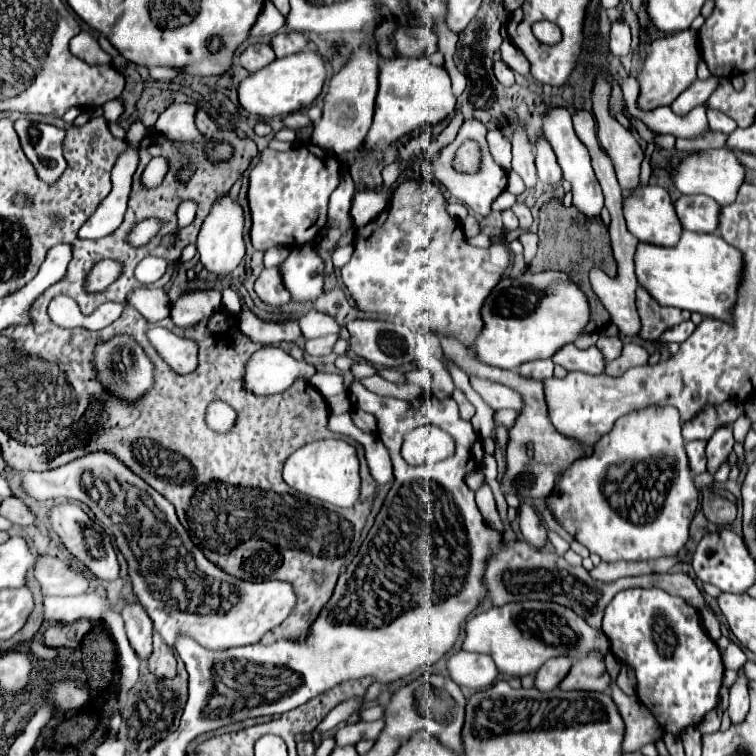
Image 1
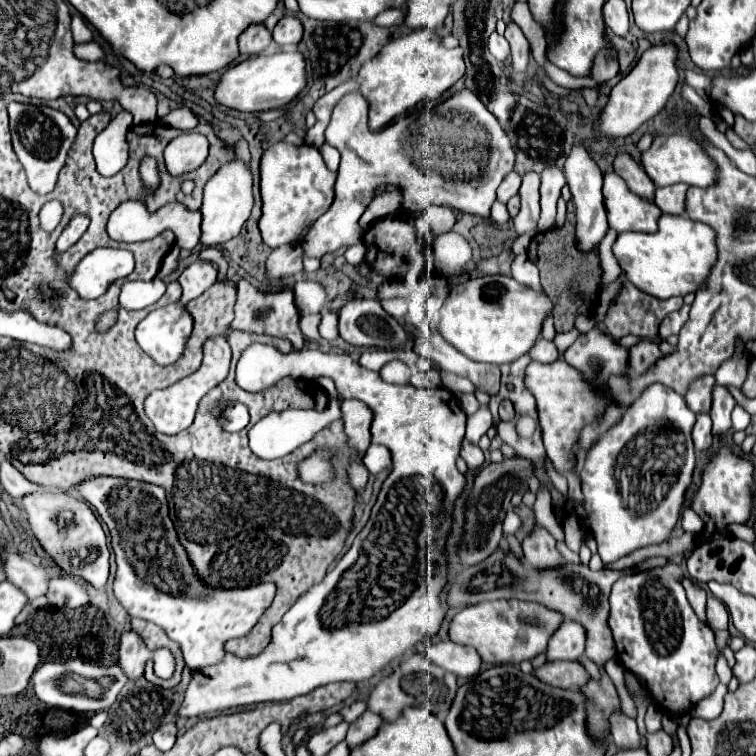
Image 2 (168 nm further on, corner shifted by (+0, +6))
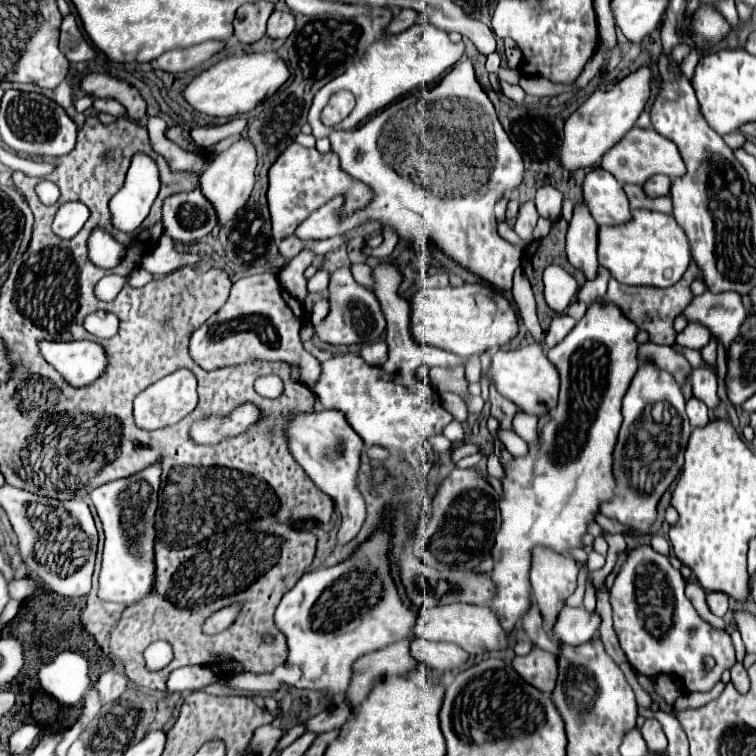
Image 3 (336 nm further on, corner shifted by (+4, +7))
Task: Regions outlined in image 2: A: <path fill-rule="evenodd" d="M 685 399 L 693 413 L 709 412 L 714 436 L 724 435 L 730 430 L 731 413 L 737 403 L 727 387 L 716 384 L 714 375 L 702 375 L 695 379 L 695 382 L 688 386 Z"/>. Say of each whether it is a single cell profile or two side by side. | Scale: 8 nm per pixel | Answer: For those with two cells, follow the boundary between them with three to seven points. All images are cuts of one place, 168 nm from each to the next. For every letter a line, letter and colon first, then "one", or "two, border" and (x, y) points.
A: two, border (715, 383), (711, 389), (711, 407), (709, 411)

